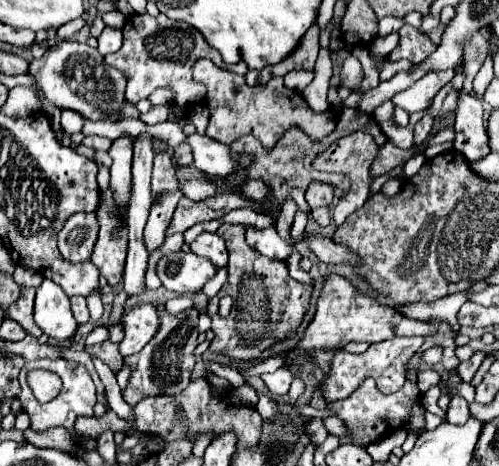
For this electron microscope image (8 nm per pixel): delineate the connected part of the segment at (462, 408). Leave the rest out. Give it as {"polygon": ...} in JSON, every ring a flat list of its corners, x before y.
{"polygon":[[451,395,451,403,447,409,447,421,453,425,463,425,469,419,469,409,467,401,459,395]]}

